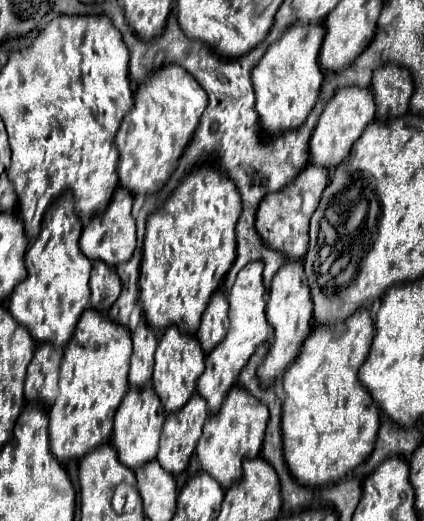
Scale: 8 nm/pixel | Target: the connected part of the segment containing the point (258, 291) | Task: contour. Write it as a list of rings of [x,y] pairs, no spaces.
[[[250,262],[250,264],[246,264],[246,268],[242,268],[238,272],[234,288],[230,292],[230,312],[228,312],[230,326],[228,326],[226,338],[212,352],[206,354],[206,362],[204,362],[206,368],[204,368],[202,376],[198,378],[196,392],[200,396],[204,396],[208,410],[212,414],[220,410],[220,404],[222,404],[226,392],[234,386],[240,370],[246,366],[246,362],[254,354],[254,350],[260,344],[266,344],[274,336],[274,328],[266,320],[266,288],[264,288],[264,280],[262,280],[262,270],[264,270],[262,262]]]

